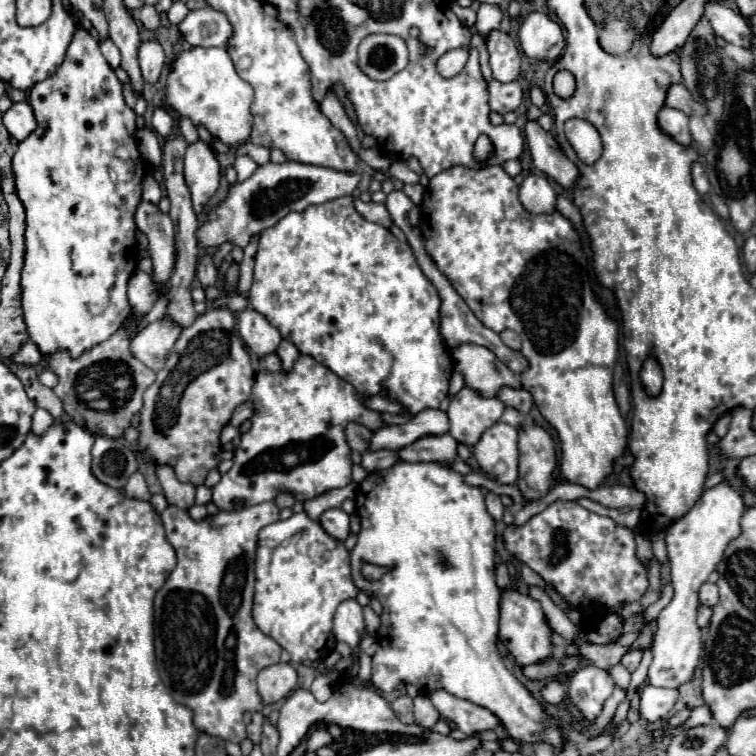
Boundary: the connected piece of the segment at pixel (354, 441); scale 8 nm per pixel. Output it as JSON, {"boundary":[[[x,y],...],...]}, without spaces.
{"boundary":[[[348,423],[346,425],[346,441],[360,455],[370,451],[370,439],[372,439],[372,431],[366,429],[364,425],[358,425],[358,423]]]}

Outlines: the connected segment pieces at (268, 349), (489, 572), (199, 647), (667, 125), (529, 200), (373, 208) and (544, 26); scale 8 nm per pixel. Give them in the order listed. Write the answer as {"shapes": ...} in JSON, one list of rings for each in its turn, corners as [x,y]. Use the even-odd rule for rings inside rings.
{"shapes":[[[[244,309],[240,313],[238,333],[256,357],[272,355],[282,341],[278,329],[266,323],[266,319],[262,319],[262,315],[258,315],[254,309]]],[[[398,463],[398,467],[390,467],[390,471],[374,471],[370,473],[360,485],[358,485],[358,493],[356,493],[356,511],[360,515],[360,533],[358,533],[358,541],[354,545],[354,549],[350,551],[350,561],[352,561],[352,581],[356,583],[358,589],[372,593],[380,603],[382,603],[382,615],[380,615],[380,629],[378,629],[378,643],[386,649],[386,651],[378,651],[378,663],[386,663],[386,655],[390,655],[390,667],[372,667],[372,683],[376,689],[392,693],[400,687],[400,683],[404,685],[414,685],[424,689],[424,693],[434,693],[438,689],[444,689],[460,699],[472,701],[476,705],[482,705],[486,709],[490,709],[506,727],[508,735],[520,743],[536,743],[536,741],[546,741],[550,745],[554,745],[554,749],[558,751],[558,747],[562,747],[566,743],[566,737],[560,733],[560,723],[556,719],[544,721],[542,719],[542,705],[526,691],[526,687],[504,667],[502,657],[498,653],[498,601],[500,601],[500,589],[496,585],[494,579],[494,541],[496,541],[496,531],[494,531],[494,519],[490,517],[490,513],[486,511],[484,505],[484,495],[478,487],[466,485],[460,473],[454,473],[452,469],[448,469],[446,465],[438,465],[438,463]],[[368,561],[374,563],[378,567],[384,567],[386,573],[378,579],[378,581],[366,581],[360,573],[360,565]]],[[[266,501],[240,511],[224,513],[196,523],[190,515],[178,507],[168,507],[162,513],[166,529],[166,541],[176,553],[176,567],[168,575],[164,587],[154,599],[156,613],[156,657],[164,685],[174,701],[194,711],[194,725],[214,737],[240,745],[246,739],[244,713],[262,711],[264,703],[256,689],[256,675],[280,661],[282,647],[274,639],[266,637],[252,621],[254,605],[254,555],[258,531],[264,525],[278,521],[278,507],[274,501]]],[[[662,107],[662,111],[658,113],[658,123],[660,123],[660,129],[664,133],[668,133],[680,145],[690,145],[692,143],[686,113],[682,113],[678,109],[672,109],[672,107]]],[[[530,175],[520,187],[520,201],[530,213],[554,213],[556,211],[556,191],[546,177]]],[[[356,199],[354,205],[356,205],[356,211],[364,219],[368,219],[372,223],[378,223],[378,225],[382,225],[386,229],[392,225],[392,219],[390,219],[390,215],[388,215],[388,211],[386,211],[384,205],[378,205],[378,203],[374,203],[373,201],[362,203],[360,199]]],[[[530,13],[518,31],[518,39],[530,59],[556,61],[566,45],[562,27],[546,13]]]]}

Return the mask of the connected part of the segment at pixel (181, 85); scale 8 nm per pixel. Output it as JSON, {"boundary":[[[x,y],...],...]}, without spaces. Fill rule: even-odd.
{"boundary":[[[192,47],[182,51],[170,65],[166,77],[166,103],[170,109],[174,109],[178,117],[188,117],[194,127],[206,127],[212,137],[228,147],[238,147],[250,139],[252,99],[252,87],[238,77],[224,47]]]}

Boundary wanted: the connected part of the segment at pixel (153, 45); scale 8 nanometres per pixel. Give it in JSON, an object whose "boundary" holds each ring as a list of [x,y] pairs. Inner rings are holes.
{"boundary":[[[156,41],[142,43],[138,49],[138,63],[140,63],[144,83],[156,83],[164,69],[164,51],[160,43]]]}

